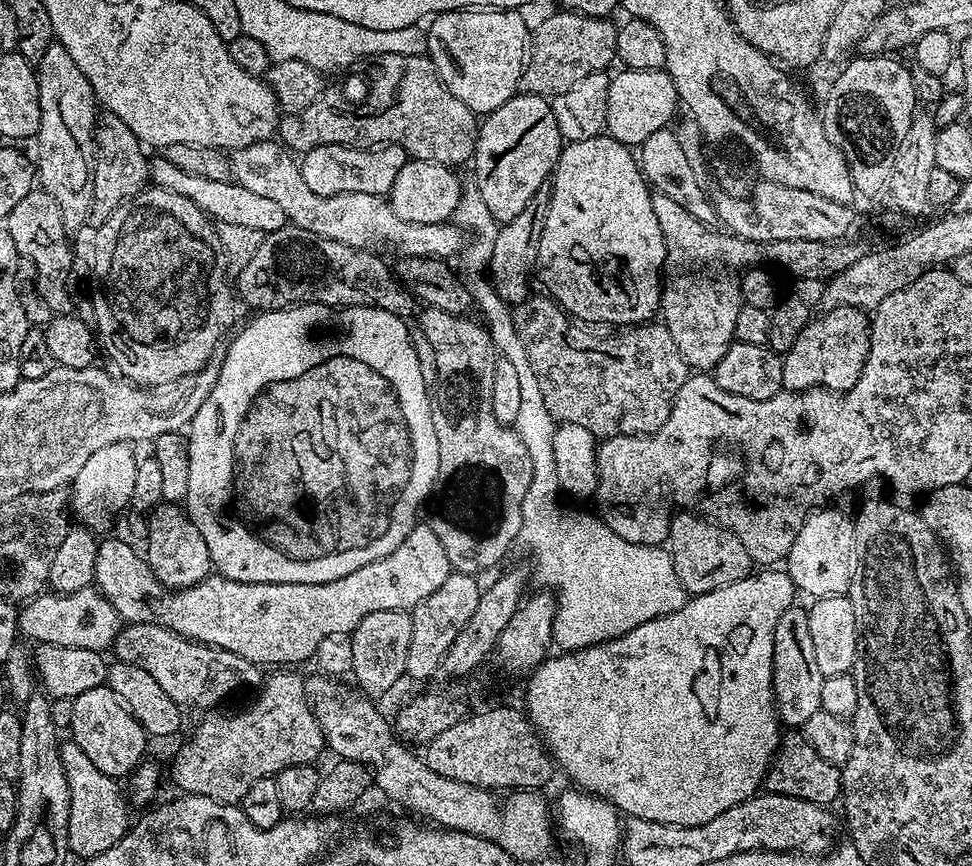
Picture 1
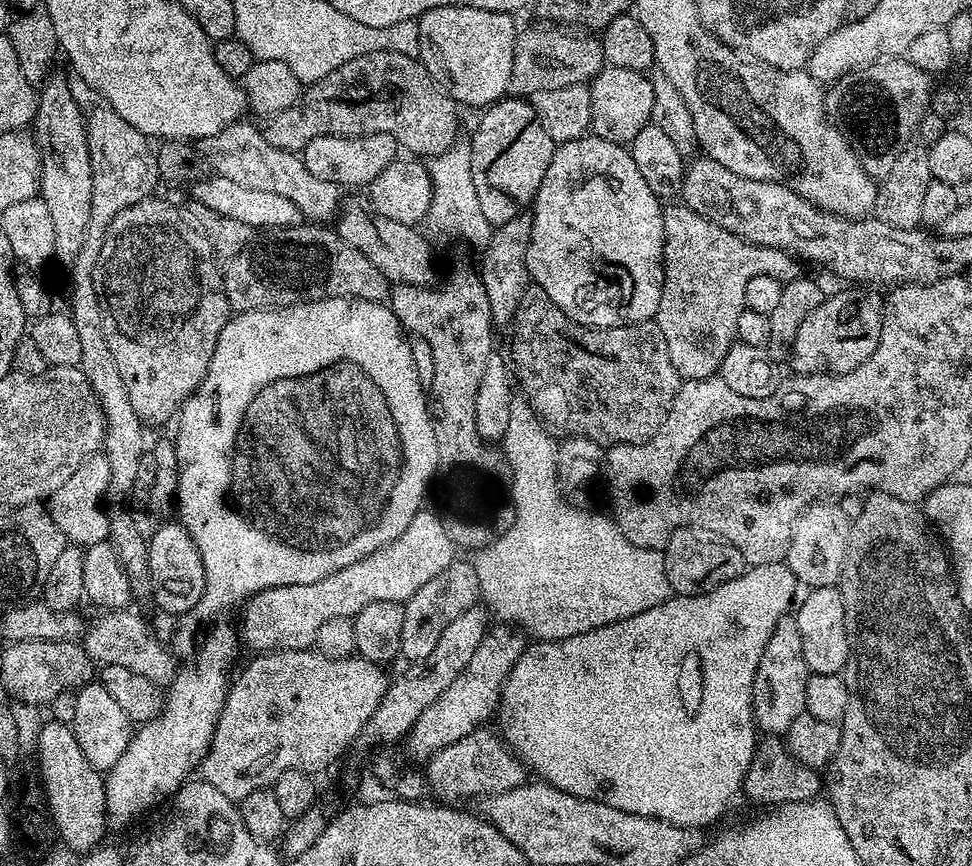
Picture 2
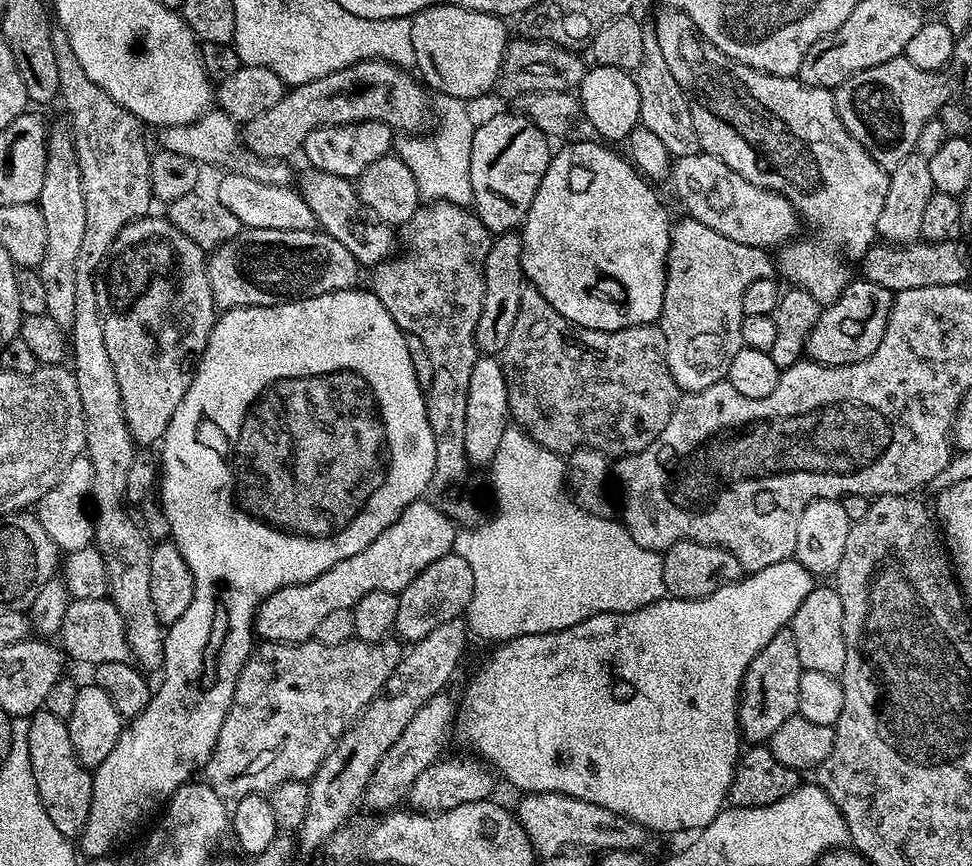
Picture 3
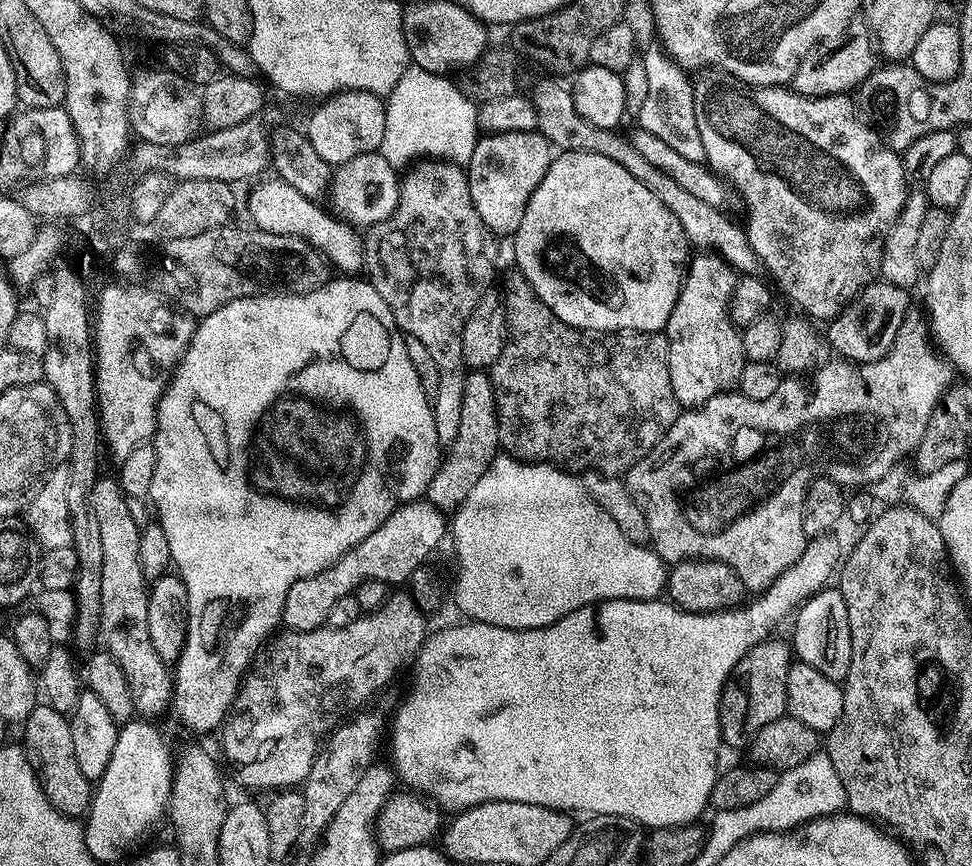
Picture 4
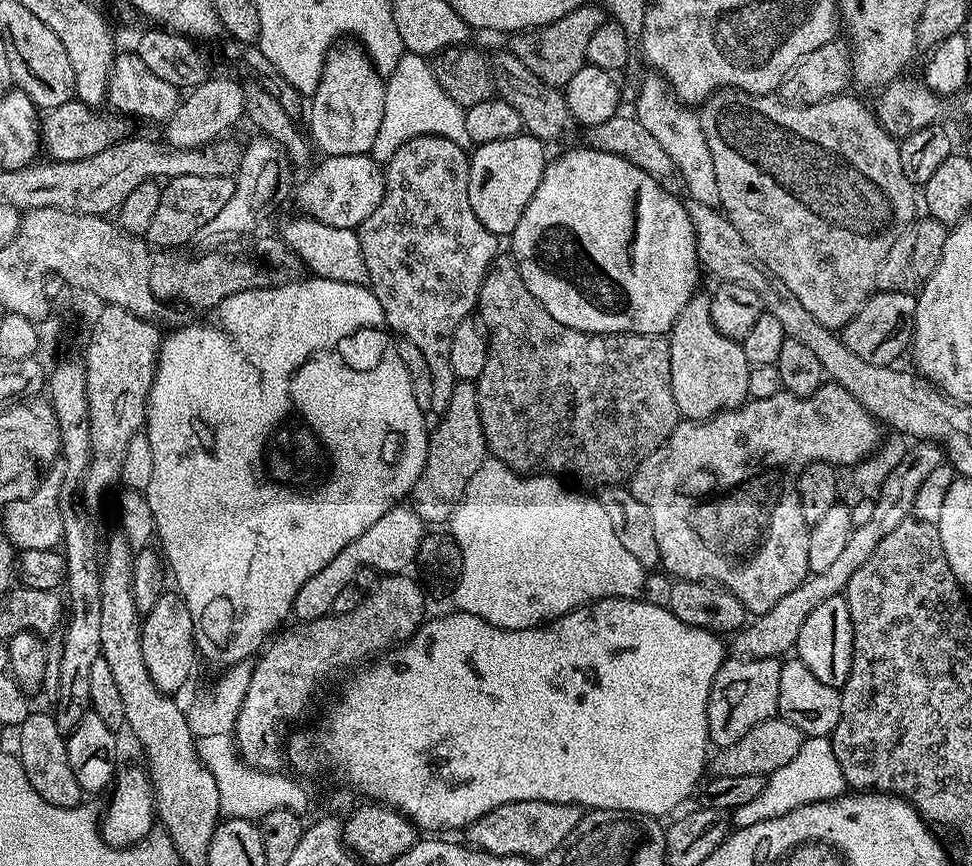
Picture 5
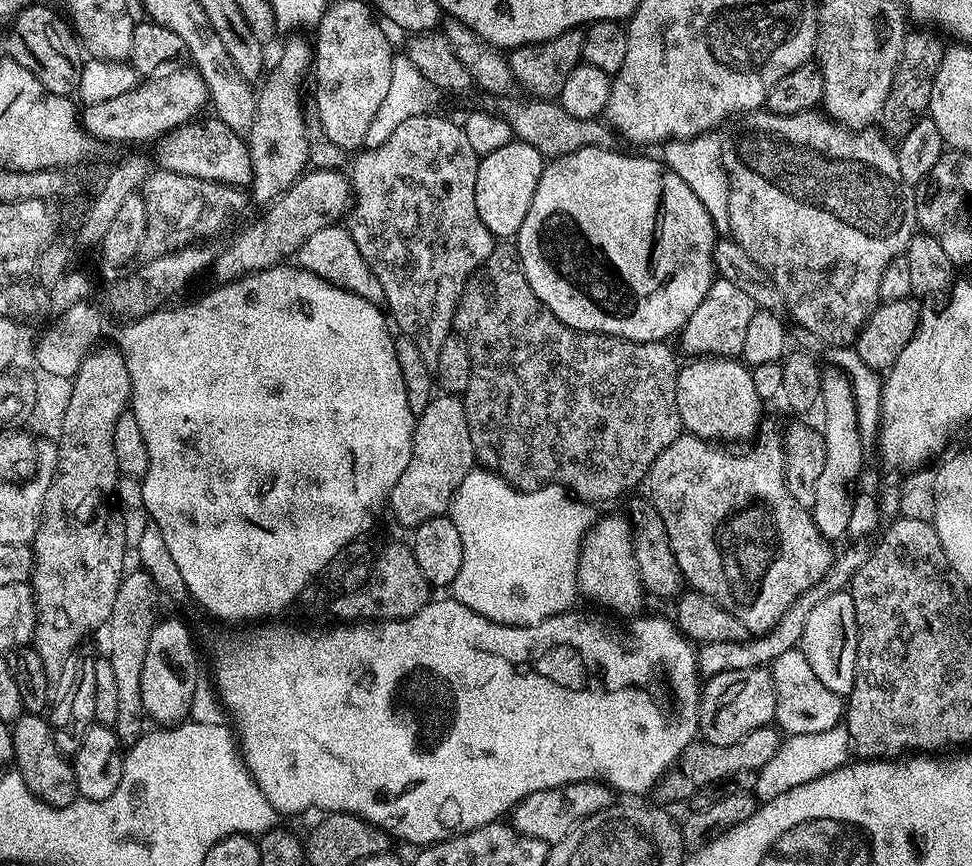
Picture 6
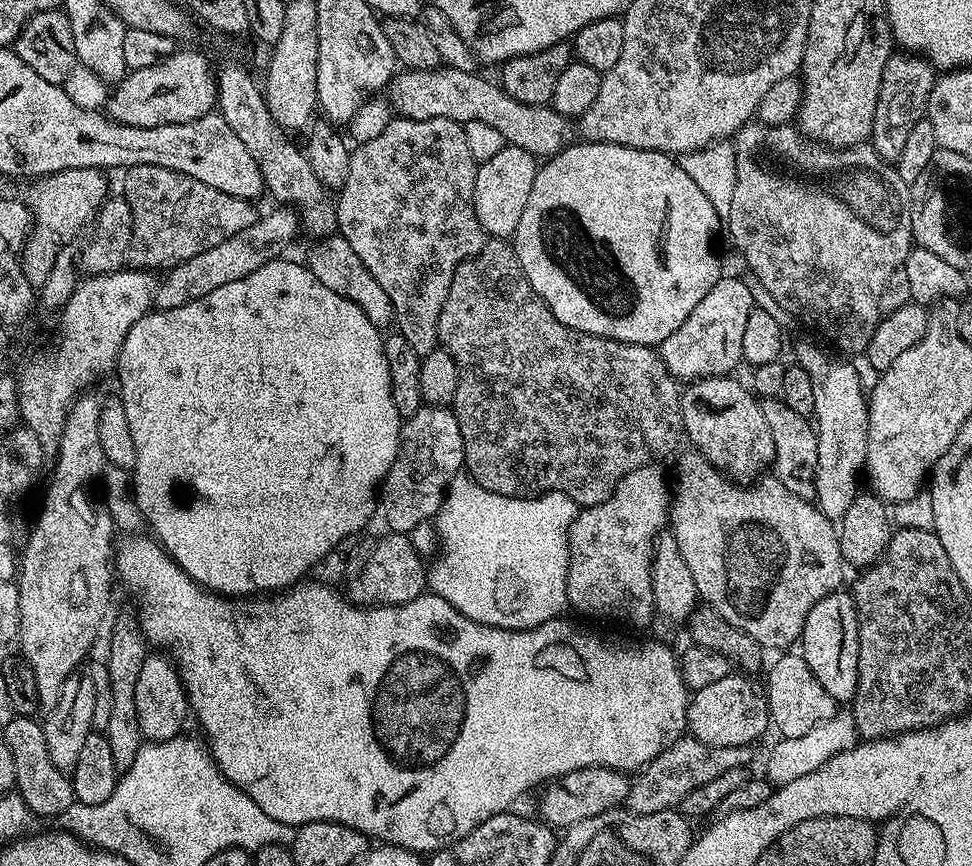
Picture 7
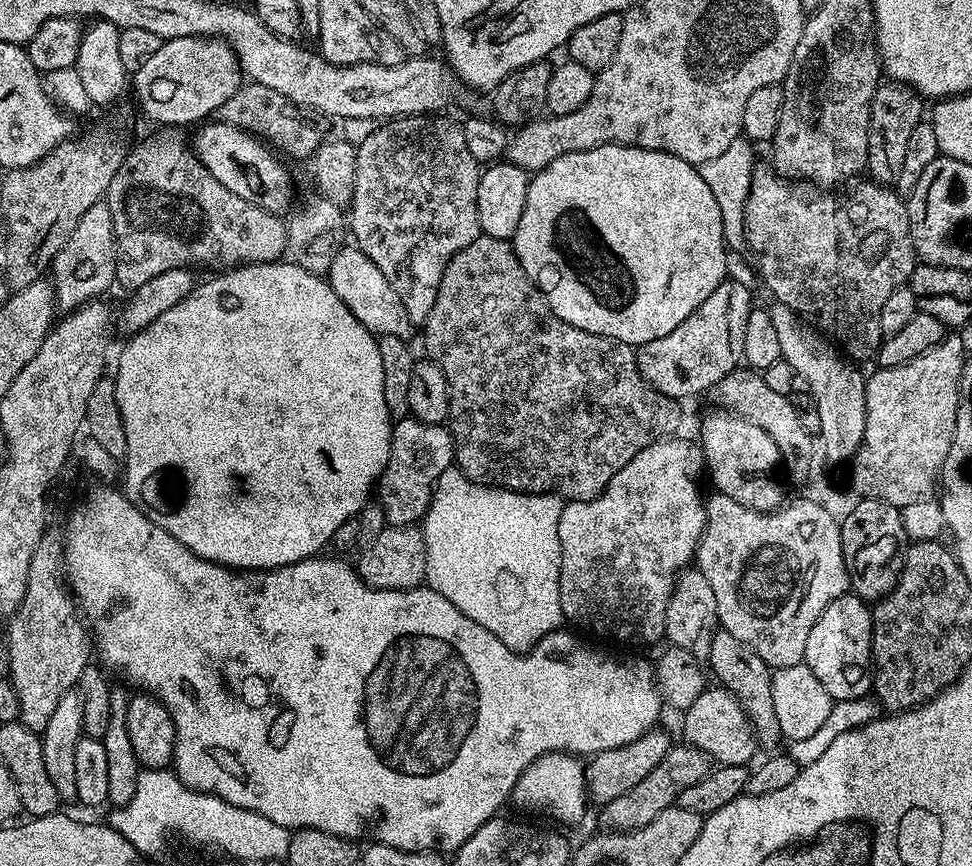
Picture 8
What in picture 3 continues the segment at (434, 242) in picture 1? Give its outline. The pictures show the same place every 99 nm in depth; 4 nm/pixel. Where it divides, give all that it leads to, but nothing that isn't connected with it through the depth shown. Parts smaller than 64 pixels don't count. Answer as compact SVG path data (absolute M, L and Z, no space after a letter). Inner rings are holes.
M219 110L209 111L207 114L195 120L193 124L179 124L169 128L160 128L159 147L166 152L182 154L186 158L199 162L201 165L217 164L218 167L232 170L237 167L236 159L240 156L238 171L241 176L248 176L254 182L266 182L270 186L288 186L293 183L294 172L287 167L287 163L278 160L262 160L251 152L242 151L242 128L237 121L231 120L225 112Z

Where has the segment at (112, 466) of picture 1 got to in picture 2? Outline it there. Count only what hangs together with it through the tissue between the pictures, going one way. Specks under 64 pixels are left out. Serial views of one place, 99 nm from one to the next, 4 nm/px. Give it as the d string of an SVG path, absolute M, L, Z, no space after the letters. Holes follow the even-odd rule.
M102 454L87 456L58 486L58 490L47 501L46 507L52 513L52 521L62 530L65 541L71 542L76 546L87 546L97 544L108 539L108 508L106 507L106 497L110 486L110 464ZM105 500L105 504L104 504Z

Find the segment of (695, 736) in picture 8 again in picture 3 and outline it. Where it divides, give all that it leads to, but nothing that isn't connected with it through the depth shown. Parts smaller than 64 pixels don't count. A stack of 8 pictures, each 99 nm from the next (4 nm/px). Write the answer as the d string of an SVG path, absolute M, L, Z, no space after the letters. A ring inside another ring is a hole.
M791 627L778 630L766 646L750 662L740 687L740 705L738 706L738 722L741 737L749 745L760 746L771 740L774 730L786 722L786 718L798 713L798 682L801 674L798 658L798 642L794 642Z

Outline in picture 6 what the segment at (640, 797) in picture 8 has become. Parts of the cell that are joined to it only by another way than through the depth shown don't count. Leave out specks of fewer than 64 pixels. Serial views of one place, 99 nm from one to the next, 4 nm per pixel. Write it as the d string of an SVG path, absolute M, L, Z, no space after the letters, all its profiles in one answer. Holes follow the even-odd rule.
M775 727L750 730L746 738L738 738L738 742L730 742L730 746L714 746L703 742L693 742L680 759L666 772L658 786L658 793L665 800L665 805L672 804L675 800L691 801L692 796L703 788L712 788L723 780L735 781L743 772L759 772L774 754L778 754L782 736Z

